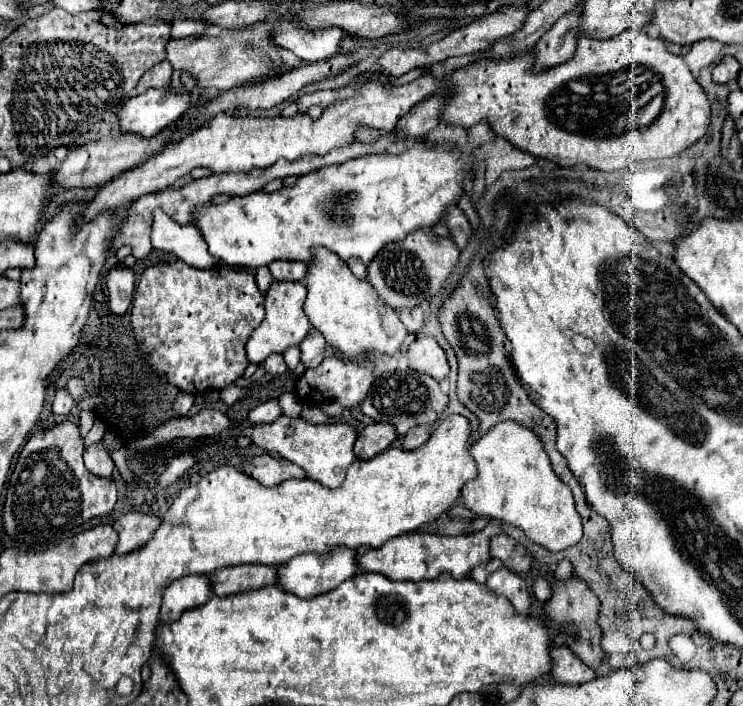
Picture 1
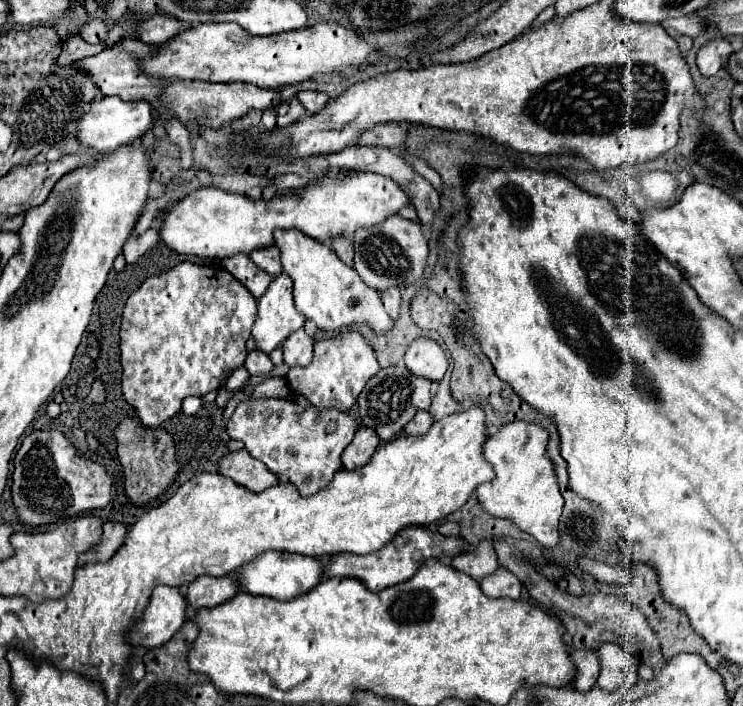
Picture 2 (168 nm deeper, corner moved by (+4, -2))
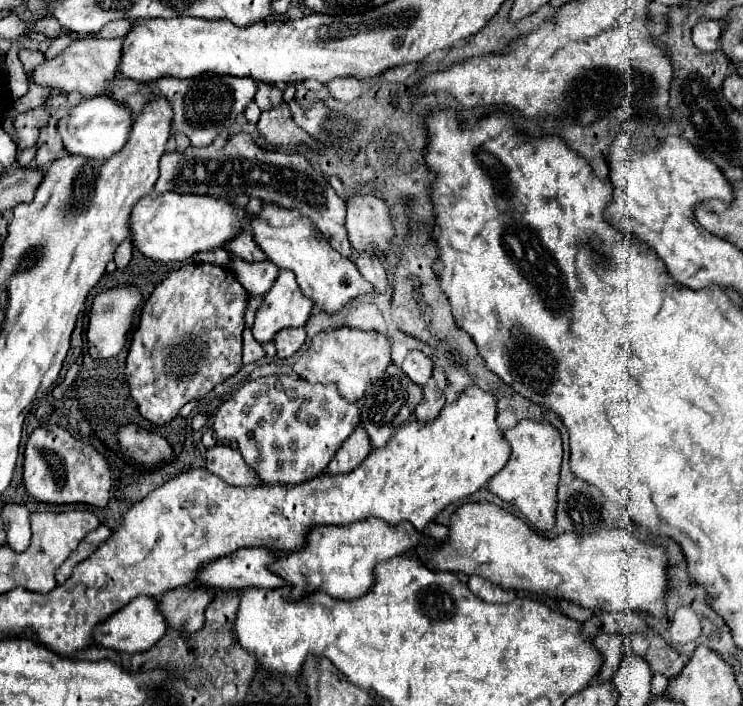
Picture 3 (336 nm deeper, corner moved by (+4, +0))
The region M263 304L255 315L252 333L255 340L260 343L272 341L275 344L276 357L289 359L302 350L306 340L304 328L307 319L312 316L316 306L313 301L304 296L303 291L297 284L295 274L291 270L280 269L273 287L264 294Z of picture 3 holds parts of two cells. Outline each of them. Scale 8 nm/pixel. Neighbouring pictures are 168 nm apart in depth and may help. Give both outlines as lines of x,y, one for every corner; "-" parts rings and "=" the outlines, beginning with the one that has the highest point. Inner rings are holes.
280,269
273,287
264,294
263,304
255,315
252,333
255,340
265,343
273,340
273,337
283,328
304,327
307,319
312,316
316,306
313,301
304,296
297,284
295,274
291,270
=
304,327
283,328
273,337
276,357
278,359
289,359
302,350
306,340
306,330

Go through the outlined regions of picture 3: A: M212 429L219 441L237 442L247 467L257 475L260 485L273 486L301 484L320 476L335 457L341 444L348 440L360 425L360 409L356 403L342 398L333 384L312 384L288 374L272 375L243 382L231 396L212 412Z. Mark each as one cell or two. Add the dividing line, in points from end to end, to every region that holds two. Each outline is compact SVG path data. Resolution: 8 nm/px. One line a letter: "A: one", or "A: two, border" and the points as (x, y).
A: one

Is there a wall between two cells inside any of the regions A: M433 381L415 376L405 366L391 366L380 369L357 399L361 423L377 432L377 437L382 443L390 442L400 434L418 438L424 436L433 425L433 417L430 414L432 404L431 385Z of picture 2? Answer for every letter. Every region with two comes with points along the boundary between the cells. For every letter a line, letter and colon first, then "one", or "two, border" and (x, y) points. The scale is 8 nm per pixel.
A: two, border (429, 411), (419, 409), (404, 426), (401, 431), (402, 433)

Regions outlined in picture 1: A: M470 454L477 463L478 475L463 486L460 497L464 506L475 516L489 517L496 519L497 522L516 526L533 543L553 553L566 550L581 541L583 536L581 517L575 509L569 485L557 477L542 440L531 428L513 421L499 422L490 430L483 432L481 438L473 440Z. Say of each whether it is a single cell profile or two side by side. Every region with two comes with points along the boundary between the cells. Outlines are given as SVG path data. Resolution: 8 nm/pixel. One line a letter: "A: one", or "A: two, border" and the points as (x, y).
A: one

